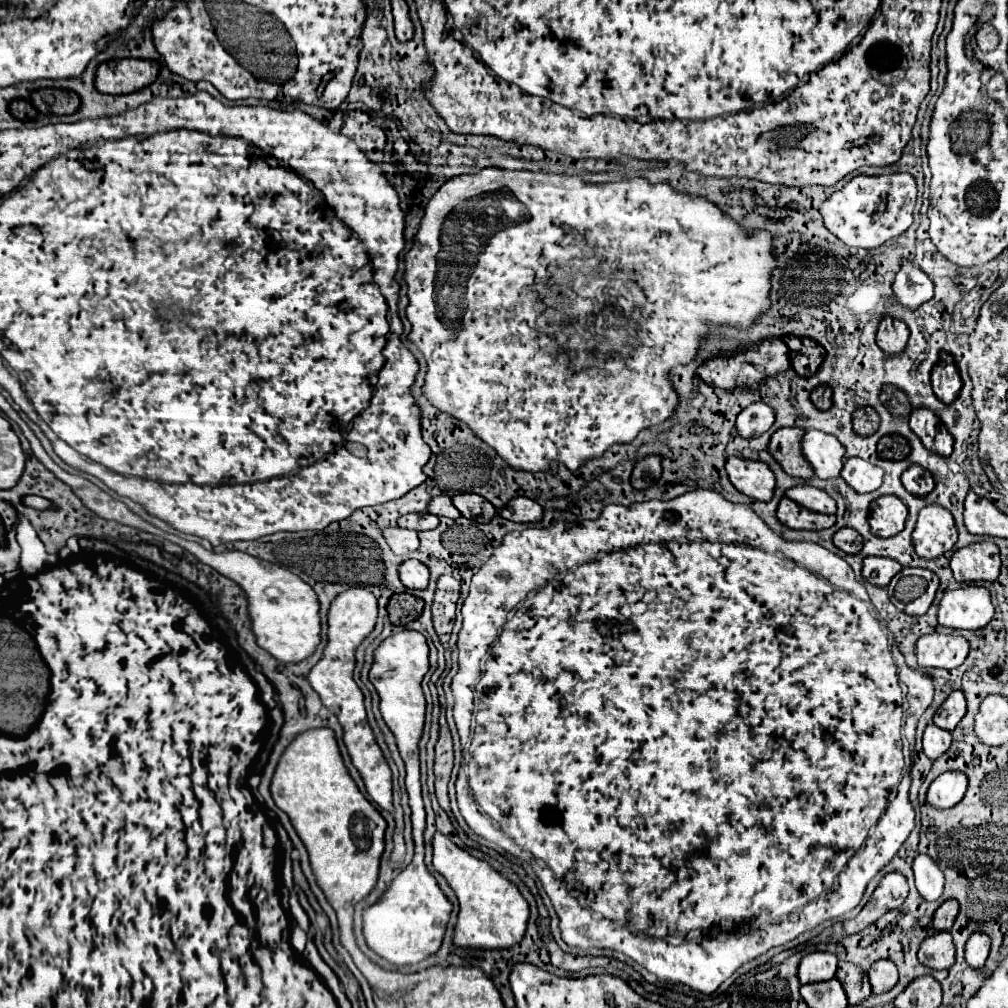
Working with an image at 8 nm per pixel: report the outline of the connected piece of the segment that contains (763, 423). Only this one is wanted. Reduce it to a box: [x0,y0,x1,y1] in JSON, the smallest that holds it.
[736,403,774,437]

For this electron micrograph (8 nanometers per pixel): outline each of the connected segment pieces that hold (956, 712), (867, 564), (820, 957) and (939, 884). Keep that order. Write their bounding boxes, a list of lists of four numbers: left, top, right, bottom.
[[934,691,966,731],[862,557,902,587],[798,953,838,983],[912,855,944,901]]

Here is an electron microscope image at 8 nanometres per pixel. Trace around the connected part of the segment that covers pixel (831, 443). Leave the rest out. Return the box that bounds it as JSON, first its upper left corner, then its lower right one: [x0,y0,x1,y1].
[802,431,846,479]

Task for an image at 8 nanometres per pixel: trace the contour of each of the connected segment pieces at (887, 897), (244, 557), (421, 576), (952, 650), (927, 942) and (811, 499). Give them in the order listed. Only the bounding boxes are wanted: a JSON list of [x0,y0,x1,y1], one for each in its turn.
[[842,873,908,935],[172,537,320,663],[398,559,428,589],[916,633,968,669],[918,931,954,969],[786,485,836,513]]

